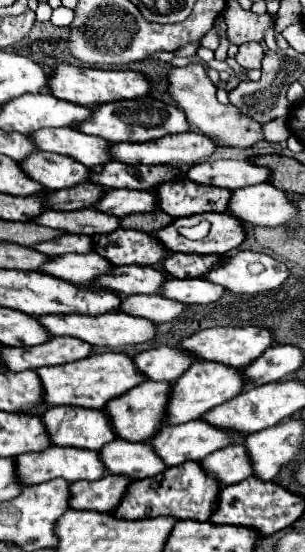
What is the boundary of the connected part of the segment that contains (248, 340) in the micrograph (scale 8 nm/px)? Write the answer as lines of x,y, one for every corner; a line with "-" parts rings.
246,325
246,327
212,327
212,329
198,331
196,335
184,339
182,347
186,351
194,353
200,361
218,361
218,363
228,363
232,367
244,369
274,343
276,343
276,339
274,339
272,329
268,329
264,325

